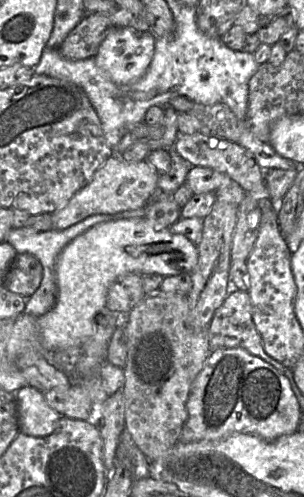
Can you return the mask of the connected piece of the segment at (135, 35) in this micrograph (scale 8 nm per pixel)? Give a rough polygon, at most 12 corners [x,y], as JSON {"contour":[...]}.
{"contour":[[111,26],[94,55],[118,84],[147,70],[156,38]]}

